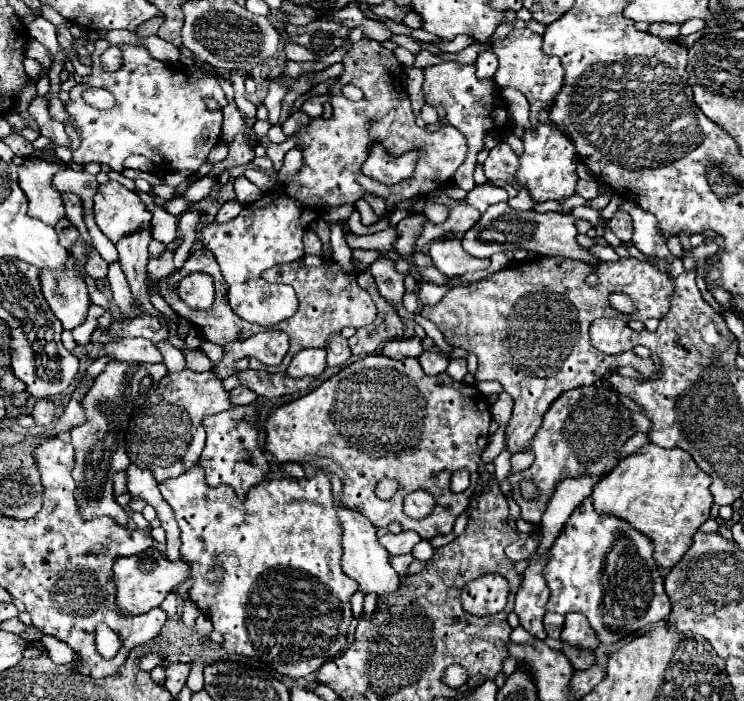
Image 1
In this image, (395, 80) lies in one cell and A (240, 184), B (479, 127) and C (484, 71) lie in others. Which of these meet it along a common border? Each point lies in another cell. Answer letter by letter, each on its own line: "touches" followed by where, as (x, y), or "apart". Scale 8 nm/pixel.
A: touches (253, 201)
B: touches (466, 149)
C: apart

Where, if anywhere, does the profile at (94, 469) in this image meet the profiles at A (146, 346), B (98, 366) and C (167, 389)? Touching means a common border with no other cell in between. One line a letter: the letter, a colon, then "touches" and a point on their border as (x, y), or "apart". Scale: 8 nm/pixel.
A: touches (134, 361)
B: touches (103, 369)
C: touches (135, 410)

